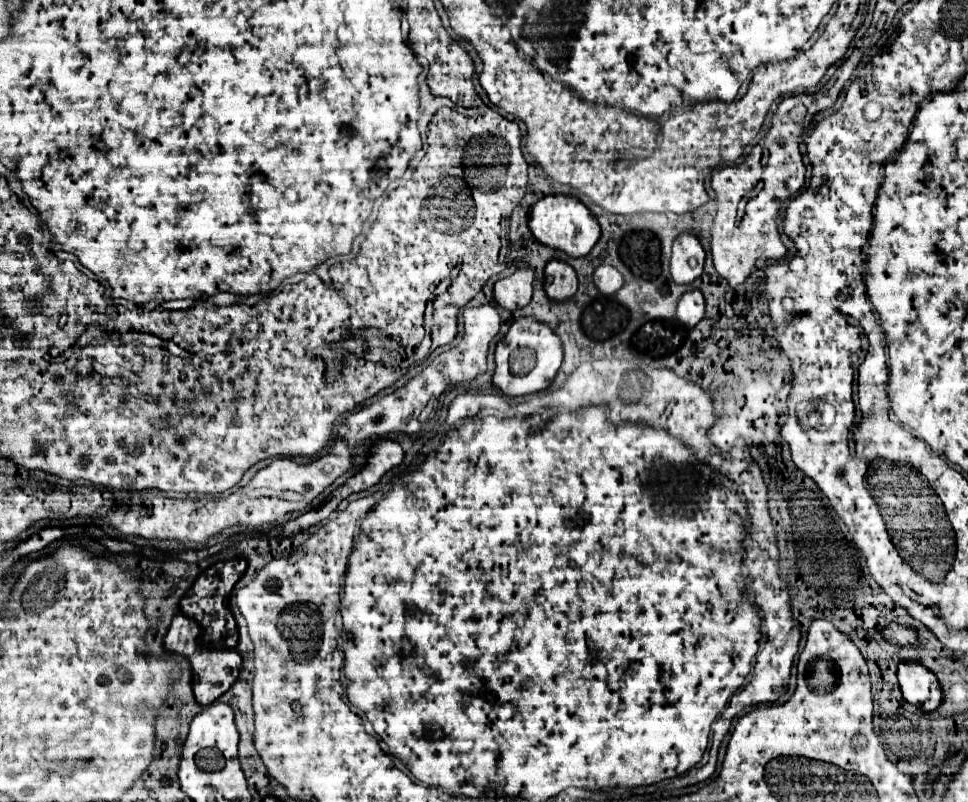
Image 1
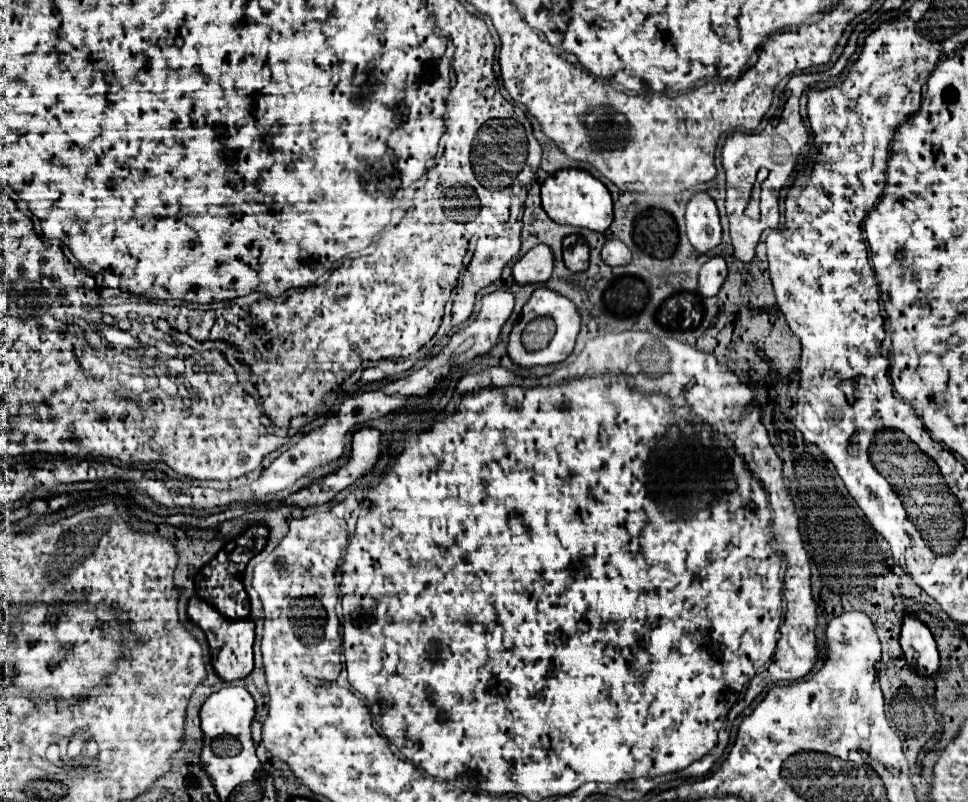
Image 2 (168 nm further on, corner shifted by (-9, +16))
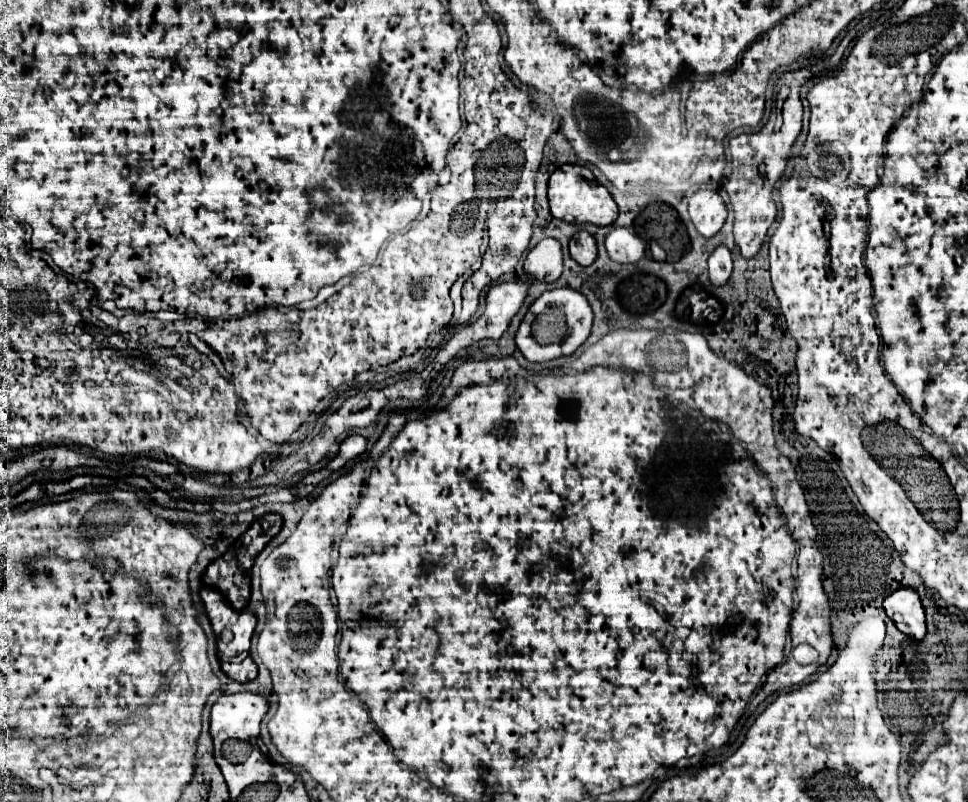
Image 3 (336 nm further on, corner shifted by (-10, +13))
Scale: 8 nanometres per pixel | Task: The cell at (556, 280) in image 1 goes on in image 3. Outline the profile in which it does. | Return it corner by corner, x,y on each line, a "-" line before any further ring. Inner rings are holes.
578,231
576,237
570,239
570,255
580,265
592,265
598,255
594,237
588,231

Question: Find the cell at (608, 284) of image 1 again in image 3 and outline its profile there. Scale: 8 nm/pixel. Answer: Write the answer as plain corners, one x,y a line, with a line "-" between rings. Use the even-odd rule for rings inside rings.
614,227
606,235
606,249
616,263
636,263
646,255
646,243
626,227

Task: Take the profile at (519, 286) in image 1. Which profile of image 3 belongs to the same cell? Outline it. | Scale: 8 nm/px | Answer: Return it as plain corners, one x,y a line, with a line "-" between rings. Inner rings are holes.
542,239
526,257
524,271
538,281
556,281
562,275
562,247
556,239

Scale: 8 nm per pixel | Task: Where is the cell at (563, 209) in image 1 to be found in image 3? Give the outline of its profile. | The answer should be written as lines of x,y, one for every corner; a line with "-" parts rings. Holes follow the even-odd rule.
562,165
558,167
548,181
548,201
550,211
556,219
564,219
568,223
594,223
594,225
612,225
618,217
618,207
604,185
596,181
588,167
580,165

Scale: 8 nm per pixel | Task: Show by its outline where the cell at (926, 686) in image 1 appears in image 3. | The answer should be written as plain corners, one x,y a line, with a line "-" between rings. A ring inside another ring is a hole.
912,587
896,589
884,599
882,607
894,625
910,639
922,639
926,635
924,607
920,603
920,595

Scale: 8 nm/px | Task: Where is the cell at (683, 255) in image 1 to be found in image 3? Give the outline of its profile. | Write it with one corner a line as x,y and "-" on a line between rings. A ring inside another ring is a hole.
698,189
690,197
688,209
690,209
692,223
696,225
698,233
702,233
704,237
716,235
728,215
722,197
712,189

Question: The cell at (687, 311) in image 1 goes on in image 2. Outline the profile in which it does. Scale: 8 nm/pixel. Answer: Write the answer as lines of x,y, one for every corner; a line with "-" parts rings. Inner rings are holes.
721,256
707,260
699,272
699,294
703,298
717,296
723,280
727,278
727,264

